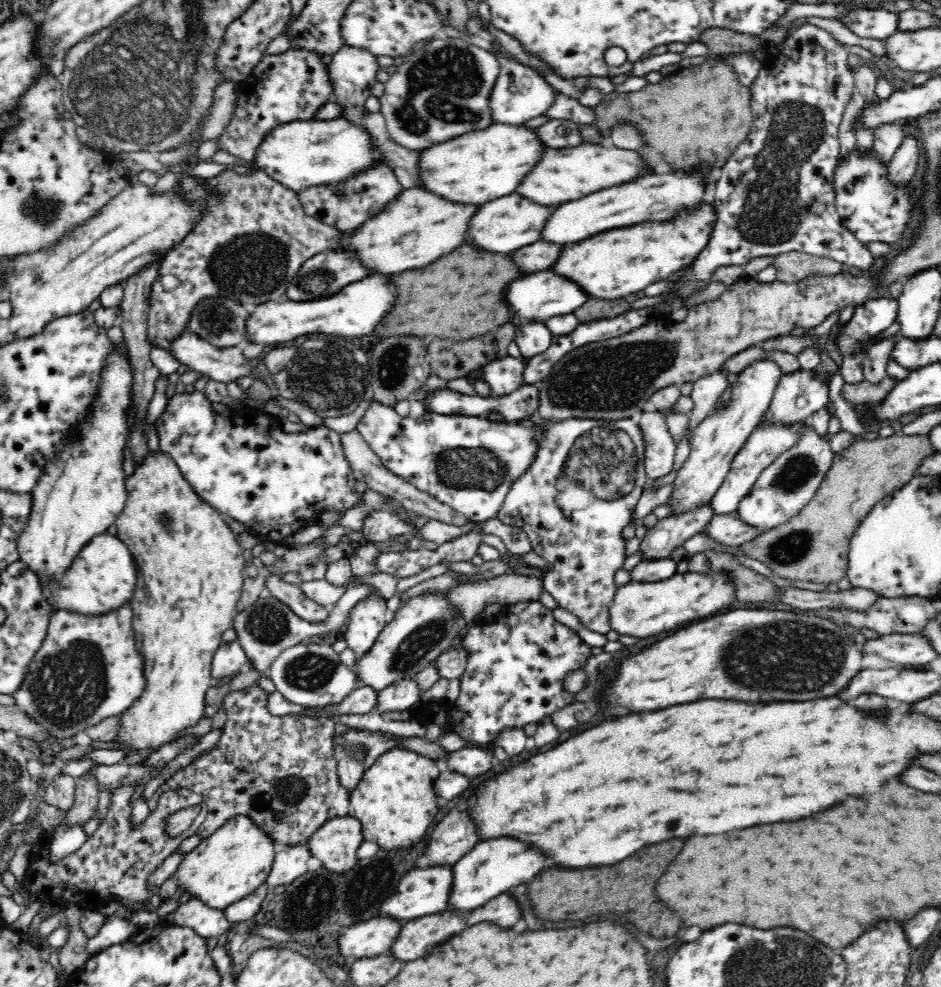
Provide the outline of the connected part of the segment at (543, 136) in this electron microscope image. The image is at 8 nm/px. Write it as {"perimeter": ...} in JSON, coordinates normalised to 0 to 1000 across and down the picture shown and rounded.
{"perimeter":[[[584,121],[577,128],[569,130],[576,146],[590,151],[610,150],[620,145],[615,126],[609,122]]]}

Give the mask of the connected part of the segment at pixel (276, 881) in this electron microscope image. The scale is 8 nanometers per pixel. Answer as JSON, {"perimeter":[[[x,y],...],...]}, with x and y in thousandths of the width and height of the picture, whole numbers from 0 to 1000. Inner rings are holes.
{"perimeter":[[[325,853],[300,857],[300,861],[293,863],[289,881],[282,895],[286,899],[308,896],[327,883],[333,872],[333,865]]]}

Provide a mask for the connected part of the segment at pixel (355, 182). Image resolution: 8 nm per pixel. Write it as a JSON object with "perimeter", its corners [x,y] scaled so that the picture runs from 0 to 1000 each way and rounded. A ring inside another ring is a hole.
{"perimeter":[[[408,165],[397,167],[382,177],[375,178],[366,185],[353,185],[350,188],[337,188],[323,191],[316,196],[323,214],[332,221],[348,229],[357,231],[366,240],[371,242],[385,231],[387,226],[406,217],[412,207],[423,203],[422,199],[429,193],[419,173]]]}

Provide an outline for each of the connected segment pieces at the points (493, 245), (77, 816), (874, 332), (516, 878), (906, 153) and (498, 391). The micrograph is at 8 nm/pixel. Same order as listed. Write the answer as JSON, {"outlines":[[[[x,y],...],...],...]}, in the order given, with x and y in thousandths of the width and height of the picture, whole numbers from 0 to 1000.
{"outlines":[[[[542,197],[542,199],[536,199],[531,203],[523,203],[523,205],[510,209],[506,219],[502,221],[502,227],[497,233],[497,243],[502,239],[499,245],[504,249],[514,251],[514,253],[523,253],[523,255],[533,257],[545,256],[546,253],[553,253],[555,249],[561,249],[561,247],[574,243],[576,231],[584,219],[587,219],[584,211],[567,207],[565,203],[559,203],[553,197]]],[[[96,784],[80,789],[80,812],[73,819],[69,834],[88,837],[100,827],[100,819],[104,817],[104,791]]],[[[948,301],[927,302],[908,312],[906,321],[891,339],[891,353],[895,360],[914,358],[917,348],[931,342],[953,324],[955,308]]],[[[523,849],[523,851],[512,851],[497,863],[491,871],[487,871],[481,877],[482,881],[482,902],[478,910],[478,918],[482,922],[504,922],[525,908],[540,904],[546,898],[557,896],[565,888],[570,888],[580,873],[580,867],[574,859],[561,857],[548,849]]],[[[962,138],[948,162],[944,165],[942,181],[950,189],[959,189],[959,191],[963,189],[967,180],[971,178],[971,174],[973,174],[973,166],[976,166],[976,158],[978,157],[978,147],[976,147],[973,139]]],[[[545,355],[536,363],[513,370],[512,385],[521,390],[524,400],[542,399],[557,389],[556,379],[560,365]]]]}

